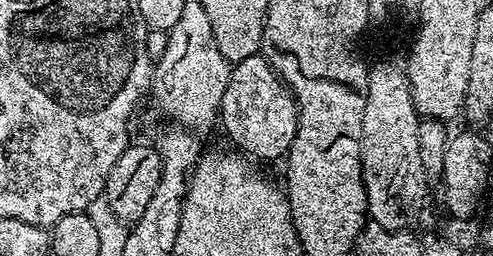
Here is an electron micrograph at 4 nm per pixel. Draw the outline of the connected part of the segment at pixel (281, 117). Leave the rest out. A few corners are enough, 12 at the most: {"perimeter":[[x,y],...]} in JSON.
{"perimeter":[[260,53],[228,72],[220,101],[237,152],[285,156],[298,104]]}

